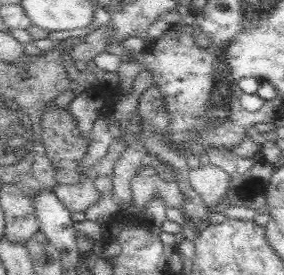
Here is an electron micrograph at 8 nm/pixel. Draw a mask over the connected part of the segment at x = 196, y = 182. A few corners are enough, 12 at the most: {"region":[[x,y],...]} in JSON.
{"region":[[219,167],[192,172],[194,191],[208,208],[227,197],[231,177]]}

